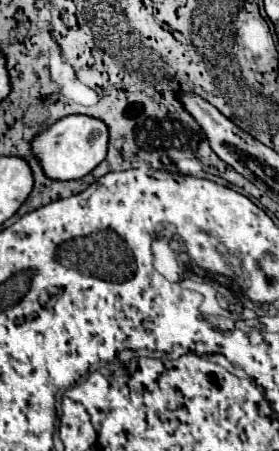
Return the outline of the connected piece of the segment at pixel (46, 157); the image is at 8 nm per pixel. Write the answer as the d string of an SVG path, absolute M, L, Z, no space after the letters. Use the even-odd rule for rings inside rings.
M68 115L42 133L34 135L30 143L30 155L42 167L44 175L52 181L74 181L88 175L104 157L108 147L108 127L88 115Z

